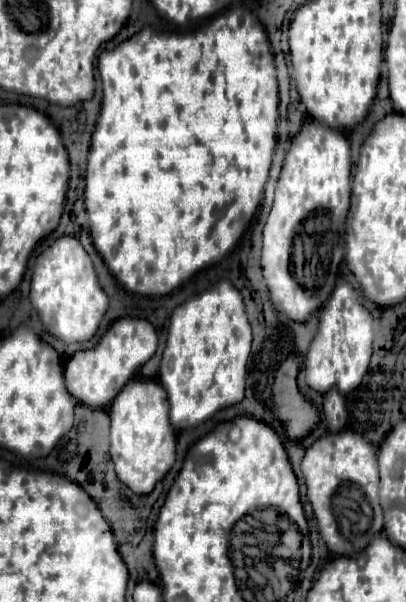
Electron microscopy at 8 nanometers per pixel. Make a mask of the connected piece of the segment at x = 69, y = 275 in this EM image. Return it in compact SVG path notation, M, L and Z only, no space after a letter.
M76 236L56 238L36 256L30 302L38 310L44 328L62 342L84 342L96 334L108 308L108 296L96 278L88 252L82 248Z

